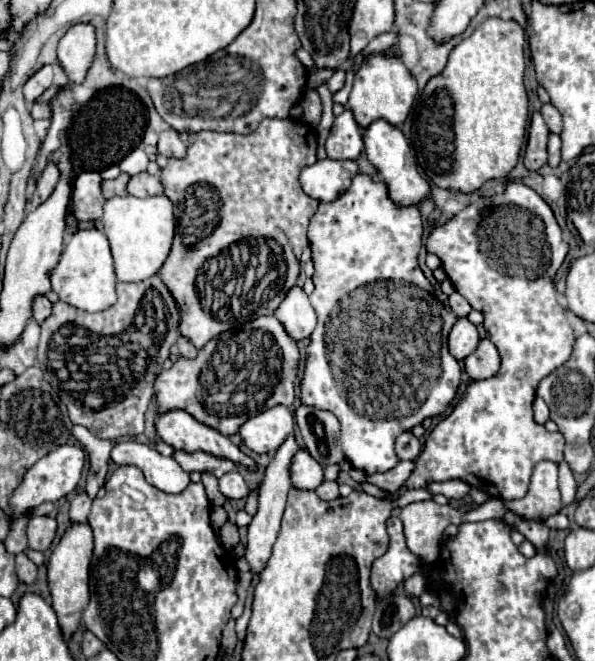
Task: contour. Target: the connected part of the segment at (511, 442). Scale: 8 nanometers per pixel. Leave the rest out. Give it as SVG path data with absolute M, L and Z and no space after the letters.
M509 182L503 194L479 198L477 202L455 214L447 224L437 226L429 234L425 248L427 252L441 258L445 274L453 282L455 290L463 294L475 310L485 314L483 326L489 340L499 350L501 370L493 378L469 384L465 394L455 404L453 412L431 430L423 452L415 460L415 470L405 482L405 488L413 490L423 488L431 482L463 480L493 498L519 500L529 490L535 464L543 460L555 464L563 462L565 438L561 432L547 432L543 424L535 422L533 400L541 378L549 376L555 368L567 362L575 342L573 328L567 322L565 308L559 304L551 280L551 276L567 256L567 242L563 240L561 228L547 202L529 186L521 182Z

